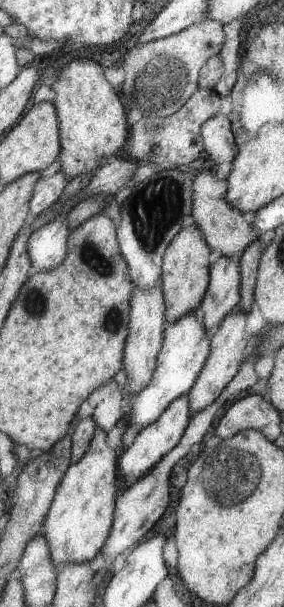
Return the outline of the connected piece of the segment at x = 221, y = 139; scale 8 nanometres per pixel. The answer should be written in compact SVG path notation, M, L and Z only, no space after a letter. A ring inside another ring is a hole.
M221 114L210 118L201 127L205 150L217 165L232 163L239 155L236 135L232 135L232 130L230 121Z

